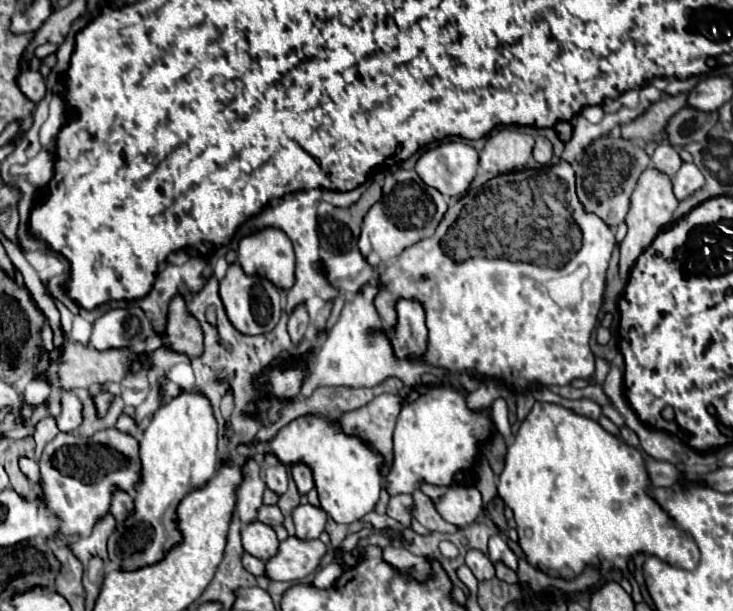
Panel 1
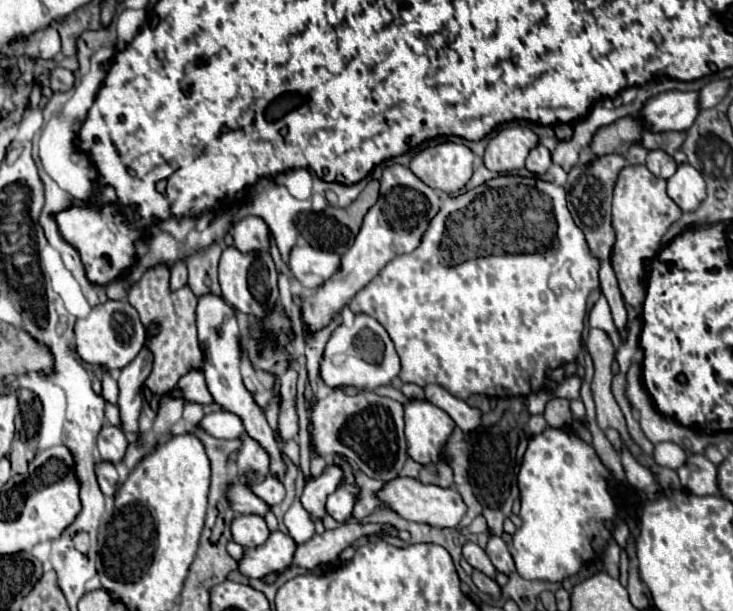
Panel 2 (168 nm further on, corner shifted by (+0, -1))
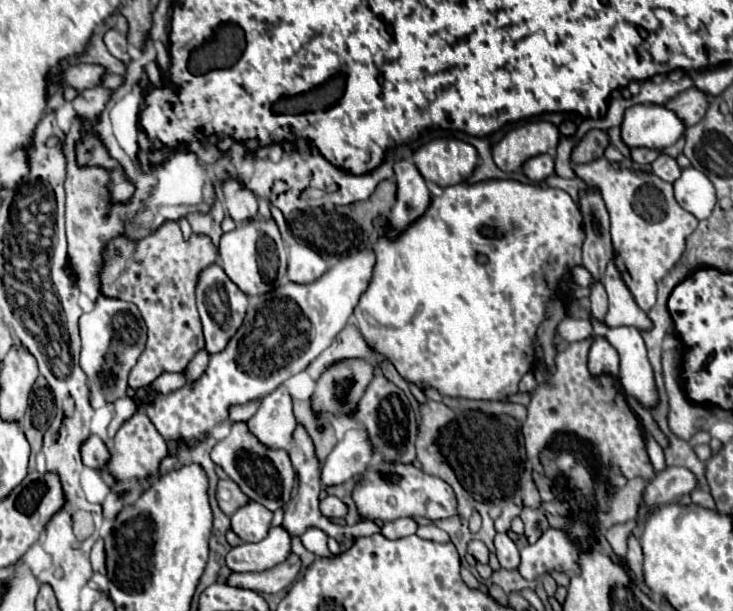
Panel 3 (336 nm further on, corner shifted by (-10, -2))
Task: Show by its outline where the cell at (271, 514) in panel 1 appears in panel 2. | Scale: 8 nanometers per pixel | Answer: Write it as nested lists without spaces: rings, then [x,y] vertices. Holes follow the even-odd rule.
[[[239,483],[229,489],[229,501],[231,501],[231,509],[241,515],[265,517],[269,513],[269,505],[265,505],[265,501],[261,501],[253,491],[245,489]]]

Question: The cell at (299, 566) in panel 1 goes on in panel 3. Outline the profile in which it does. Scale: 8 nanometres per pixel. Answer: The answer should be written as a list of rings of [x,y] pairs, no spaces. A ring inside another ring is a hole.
[[[279,526],[271,528],[261,542],[243,542],[241,546],[233,546],[225,556],[225,564],[233,572],[263,572],[283,562],[289,552],[291,538]]]

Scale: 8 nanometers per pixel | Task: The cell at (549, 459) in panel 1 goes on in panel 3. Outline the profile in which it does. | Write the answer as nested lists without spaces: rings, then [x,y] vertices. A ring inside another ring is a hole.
[[[543,530],[537,544],[521,548],[521,564],[517,570],[525,580],[537,580],[551,570],[579,572],[579,548],[581,546],[569,540],[561,530]]]

